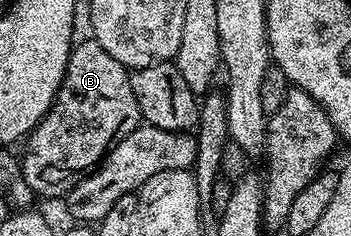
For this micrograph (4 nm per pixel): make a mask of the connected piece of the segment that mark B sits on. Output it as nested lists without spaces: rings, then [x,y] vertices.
[[[95,39],[87,40],[73,44],[60,90],[48,113],[26,138],[28,146],[18,169],[29,189],[39,196],[48,197],[52,189],[67,186],[68,173],[84,175],[95,169],[119,138],[142,124],[129,70]]]

